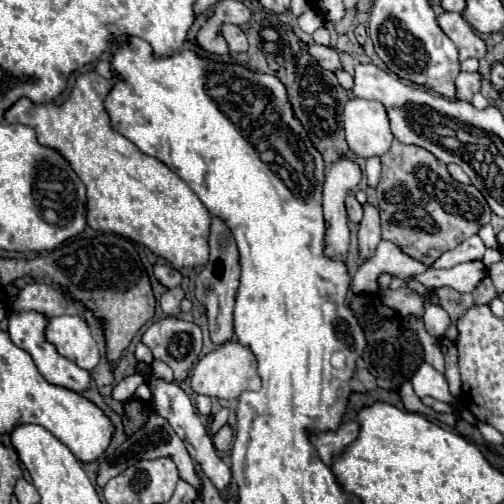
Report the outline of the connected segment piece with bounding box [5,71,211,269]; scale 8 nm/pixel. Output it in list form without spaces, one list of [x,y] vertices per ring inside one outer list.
[[[83,73],[63,105],[35,105],[29,99],[19,99],[5,113],[5,121],[33,127],[41,145],[57,149],[69,161],[87,187],[87,225],[91,229],[129,237],[171,261],[175,269],[205,265],[211,223],[207,207],[177,173],[157,157],[139,151],[111,127],[103,105],[111,87],[111,81],[101,75]]]

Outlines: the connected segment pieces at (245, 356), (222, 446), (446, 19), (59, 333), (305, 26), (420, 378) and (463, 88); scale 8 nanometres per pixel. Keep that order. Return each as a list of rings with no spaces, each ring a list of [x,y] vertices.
[[[227,341],[225,345],[219,345],[215,351],[207,353],[191,373],[191,389],[195,393],[217,397],[217,399],[237,399],[243,391],[253,389],[257,391],[261,387],[261,379],[257,375],[257,363],[253,359],[251,347],[245,347],[239,341]]]
[[[225,423],[225,425],[213,435],[213,445],[215,445],[215,449],[227,453],[229,447],[231,447],[231,439],[233,439],[233,429],[229,427],[229,423]]]
[[[443,13],[439,19],[439,27],[443,33],[457,45],[459,59],[465,61],[467,57],[485,57],[485,41],[471,29],[471,25],[463,19],[461,13]]]
[[[59,315],[47,319],[45,339],[55,345],[57,353],[91,371],[99,363],[97,343],[87,323],[77,315]]]
[[[313,9],[305,11],[305,13],[299,17],[299,27],[301,27],[305,33],[317,31],[319,27],[323,27],[323,23],[325,23],[323,15],[321,15],[319,11],[313,11]]]
[[[423,363],[417,370],[417,373],[411,377],[411,385],[415,389],[415,393],[419,397],[433,397],[433,399],[439,399],[439,401],[445,401],[445,403],[455,403],[459,401],[457,397],[453,397],[449,393],[449,387],[447,387],[447,381],[445,381],[445,375],[435,371],[431,365]]]
[[[461,71],[455,81],[455,87],[457,87],[457,97],[471,103],[471,97],[481,89],[481,75]]]

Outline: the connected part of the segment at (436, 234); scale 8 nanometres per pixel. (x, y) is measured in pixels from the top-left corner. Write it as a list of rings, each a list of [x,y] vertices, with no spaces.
[[[393,141],[391,149],[381,157],[381,167],[383,173],[381,173],[381,183],[377,187],[377,199],[379,199],[383,239],[393,241],[407,255],[423,261],[425,265],[431,265],[441,253],[455,249],[467,237],[475,235],[481,225],[491,221],[491,209],[483,199],[483,195],[473,185],[459,185],[447,173],[447,165],[441,163],[433,153],[425,151],[423,147],[403,145],[399,141]]]

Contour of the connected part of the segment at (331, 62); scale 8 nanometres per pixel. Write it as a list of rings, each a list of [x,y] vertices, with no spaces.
[[[307,45],[307,53],[309,57],[313,57],[323,69],[329,69],[329,71],[335,71],[335,69],[341,69],[341,61],[339,61],[339,55],[333,47],[323,47],[323,45]]]

